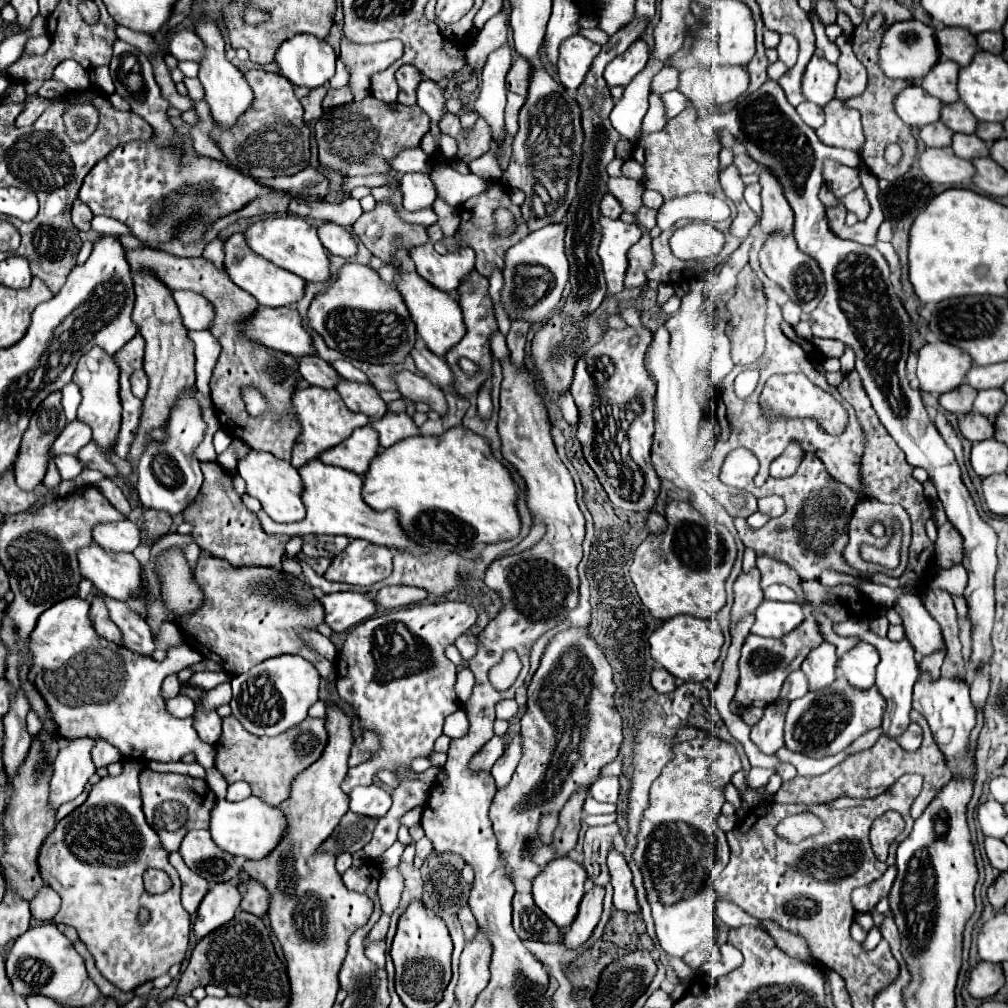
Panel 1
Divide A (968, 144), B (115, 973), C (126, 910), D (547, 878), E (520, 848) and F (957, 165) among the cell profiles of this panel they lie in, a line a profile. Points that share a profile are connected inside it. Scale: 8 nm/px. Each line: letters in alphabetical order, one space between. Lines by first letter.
A
B C
D
E
F

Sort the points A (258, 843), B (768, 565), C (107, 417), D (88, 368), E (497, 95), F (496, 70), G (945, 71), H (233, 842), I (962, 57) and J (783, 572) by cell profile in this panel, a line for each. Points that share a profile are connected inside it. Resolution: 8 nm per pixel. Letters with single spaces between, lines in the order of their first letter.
A H
B J
C D
E F
G
I

